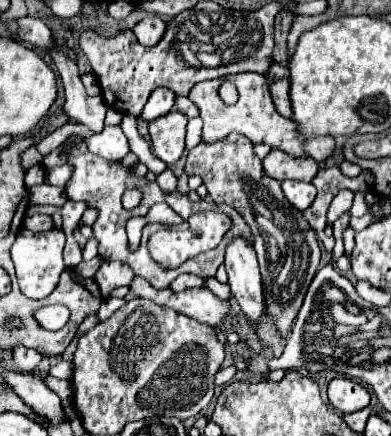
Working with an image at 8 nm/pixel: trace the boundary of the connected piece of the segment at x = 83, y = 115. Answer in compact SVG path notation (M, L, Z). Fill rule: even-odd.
M50 49L50 57L54 65L60 71L64 91L66 91L66 105L64 111L68 117L78 119L82 125L88 125L94 133L100 133L104 129L104 115L108 111L104 97L88 97L84 91L84 85L78 75L78 67L68 55L64 55L58 49Z

